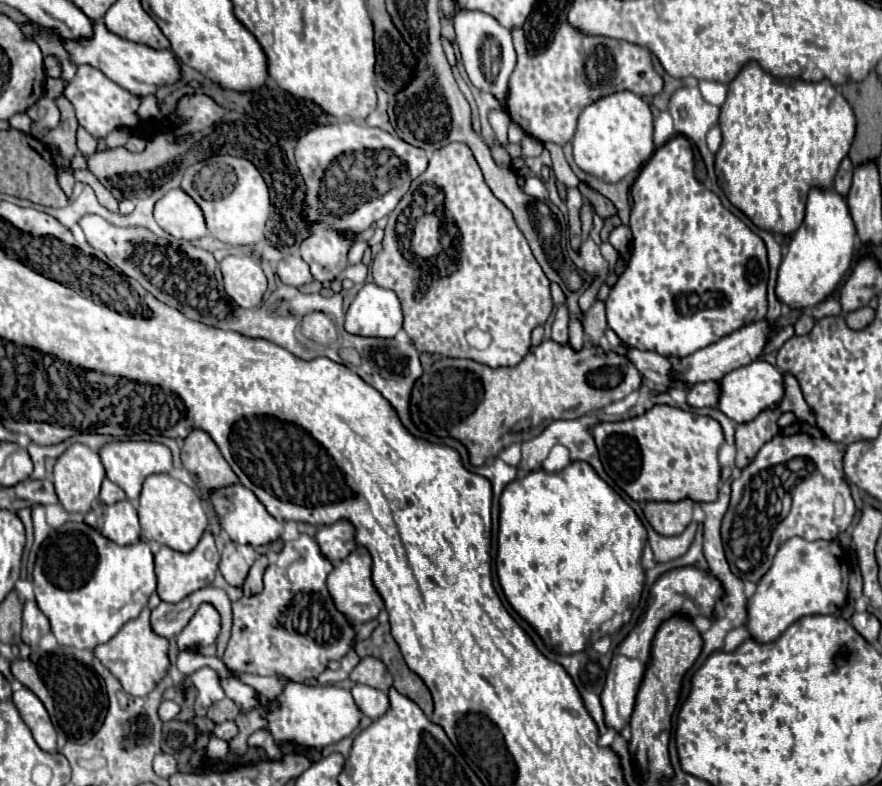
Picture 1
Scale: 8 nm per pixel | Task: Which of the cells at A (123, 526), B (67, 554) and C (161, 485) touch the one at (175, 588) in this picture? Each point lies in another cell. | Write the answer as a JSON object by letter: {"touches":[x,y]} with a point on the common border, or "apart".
{"A":"apart","B":{"touches":[155,571]},"C":{"touches":[181,551]}}

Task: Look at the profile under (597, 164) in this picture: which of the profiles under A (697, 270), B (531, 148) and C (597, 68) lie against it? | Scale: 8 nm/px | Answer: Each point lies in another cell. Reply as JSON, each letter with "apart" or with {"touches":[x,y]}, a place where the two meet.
{"A":{"touches":[645,163]},"B":"apart","C":{"touches":[598,99]}}

